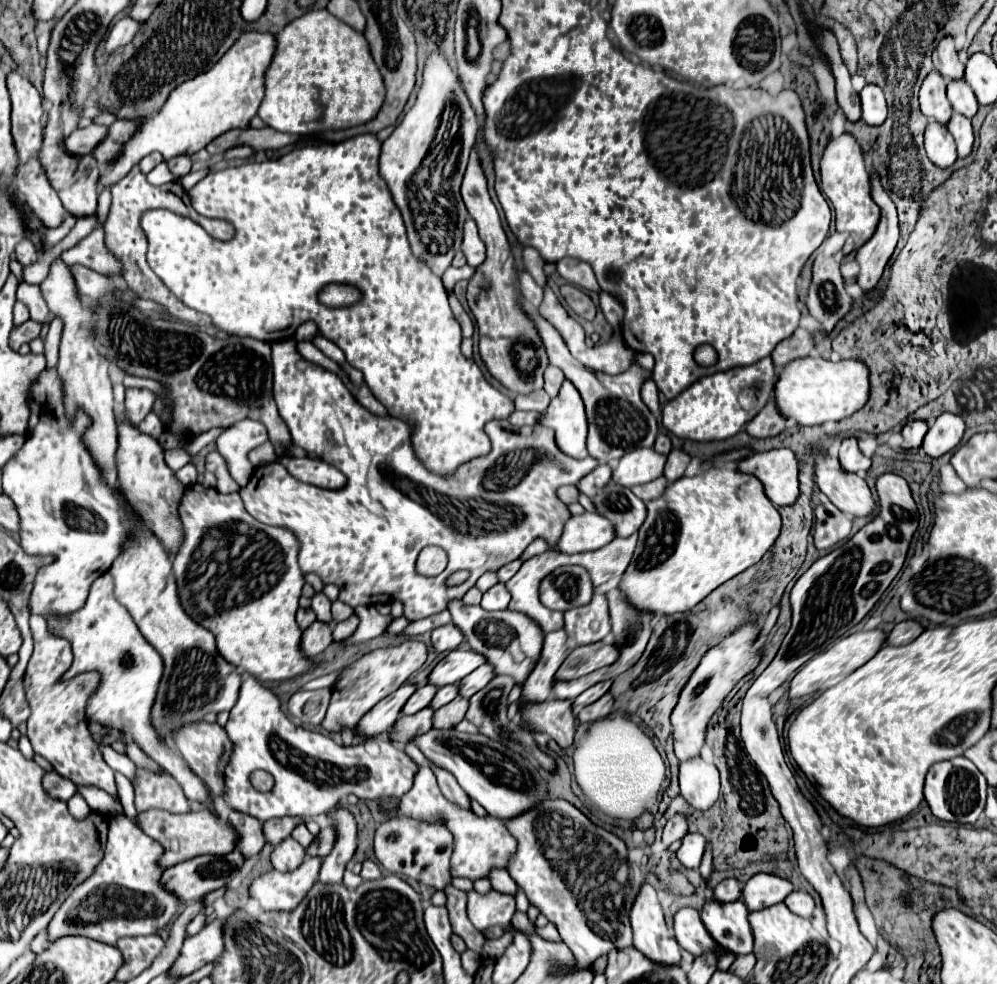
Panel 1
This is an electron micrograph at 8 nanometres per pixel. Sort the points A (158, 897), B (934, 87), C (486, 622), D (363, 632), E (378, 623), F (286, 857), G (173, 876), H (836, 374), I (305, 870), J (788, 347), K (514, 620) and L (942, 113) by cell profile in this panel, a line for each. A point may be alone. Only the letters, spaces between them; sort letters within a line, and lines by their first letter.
A
B L
C K
D E
F
G
H
I
J

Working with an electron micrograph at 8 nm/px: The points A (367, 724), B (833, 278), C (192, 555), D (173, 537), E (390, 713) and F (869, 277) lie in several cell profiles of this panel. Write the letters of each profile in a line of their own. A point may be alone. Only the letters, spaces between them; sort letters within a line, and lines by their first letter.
A E
B
C
D
F

